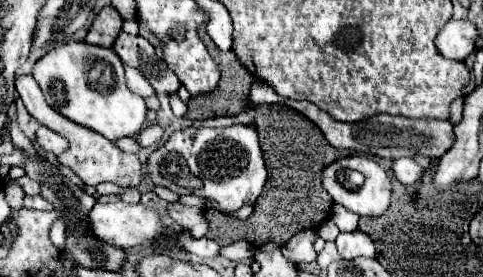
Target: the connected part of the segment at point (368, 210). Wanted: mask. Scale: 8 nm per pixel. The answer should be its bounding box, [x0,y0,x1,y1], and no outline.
[322,156,392,218]

